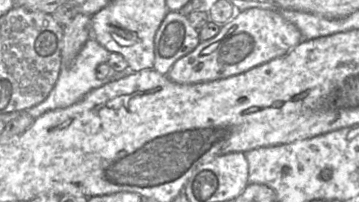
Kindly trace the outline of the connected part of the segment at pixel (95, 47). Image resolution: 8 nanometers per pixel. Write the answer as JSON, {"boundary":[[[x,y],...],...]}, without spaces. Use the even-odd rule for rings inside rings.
{"boundary":[[[93,36],[90,37],[74,62],[69,67],[62,67],[48,97],[28,108],[26,112],[36,119],[47,111],[67,108],[80,101],[90,91],[118,81],[116,77],[101,80],[96,76],[97,66],[107,63],[110,54]]]}

